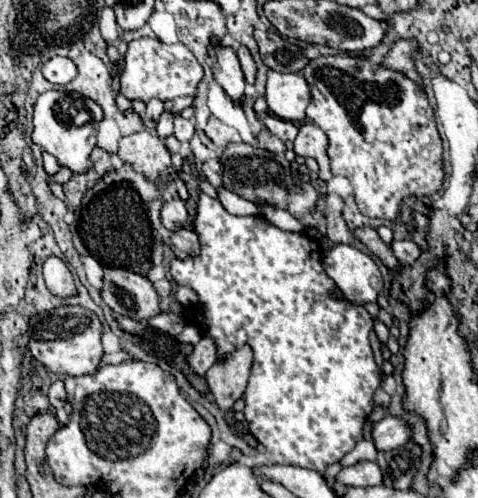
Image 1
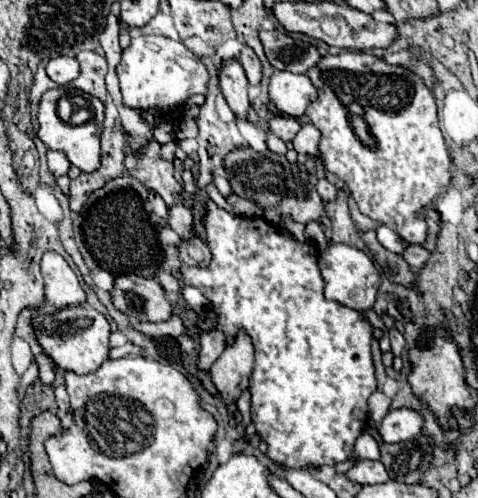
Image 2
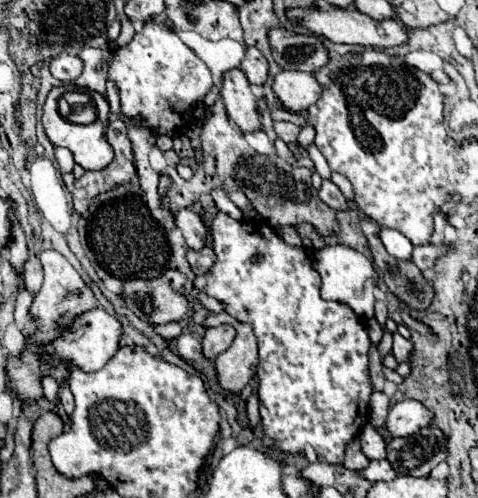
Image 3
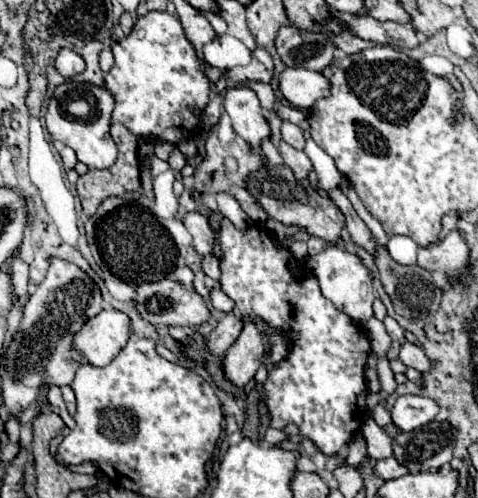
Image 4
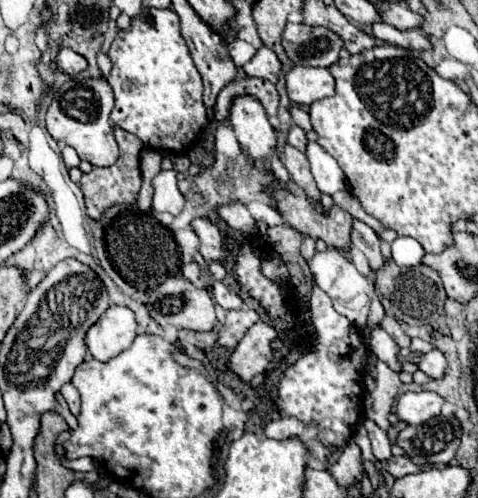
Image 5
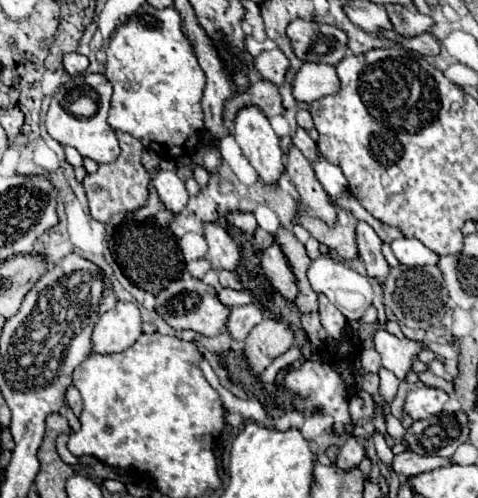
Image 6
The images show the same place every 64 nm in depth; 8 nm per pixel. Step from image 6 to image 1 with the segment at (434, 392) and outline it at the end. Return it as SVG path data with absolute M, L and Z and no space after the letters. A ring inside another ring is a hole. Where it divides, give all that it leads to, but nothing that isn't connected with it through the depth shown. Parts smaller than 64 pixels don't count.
M386 414L380 422L374 424L372 436L374 436L374 444L378 450L398 448L412 438L412 426L404 418Z

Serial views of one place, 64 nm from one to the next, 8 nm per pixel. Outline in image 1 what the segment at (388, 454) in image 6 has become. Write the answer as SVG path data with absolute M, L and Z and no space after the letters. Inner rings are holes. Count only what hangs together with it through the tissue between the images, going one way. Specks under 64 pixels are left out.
M360 440L356 444L356 448L348 456L342 458L340 464L342 466L352 466L352 464L362 462L362 460L376 460L376 454L378 454L378 450L376 450L376 446L374 446L372 440Z

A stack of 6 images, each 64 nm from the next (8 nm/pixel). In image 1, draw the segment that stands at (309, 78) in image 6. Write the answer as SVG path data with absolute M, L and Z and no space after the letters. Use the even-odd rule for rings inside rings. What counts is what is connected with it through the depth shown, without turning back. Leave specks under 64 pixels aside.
M270 70L266 82L266 102L268 108L292 122L304 120L304 112L312 100L310 86L302 74L284 74Z

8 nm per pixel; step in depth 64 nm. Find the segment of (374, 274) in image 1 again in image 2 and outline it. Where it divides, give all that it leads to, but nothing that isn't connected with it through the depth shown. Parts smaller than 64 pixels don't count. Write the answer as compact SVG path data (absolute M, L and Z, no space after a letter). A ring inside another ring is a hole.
M332 244L324 252L320 252L318 266L320 266L322 278L326 282L324 296L328 300L336 300L358 312L368 312L374 306L376 292L380 286L380 274L374 268L374 262L362 250L348 246L348 244Z

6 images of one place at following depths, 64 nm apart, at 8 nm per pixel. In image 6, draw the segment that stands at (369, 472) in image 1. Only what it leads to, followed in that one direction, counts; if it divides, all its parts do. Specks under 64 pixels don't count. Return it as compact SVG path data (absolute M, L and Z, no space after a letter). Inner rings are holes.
M408 450L408 452L394 456L392 470L396 470L402 478L408 478L408 476L418 476L422 472L430 472L430 470L436 470L436 468L448 466L448 464L452 464L452 458L426 456L426 454L416 454L416 452Z

